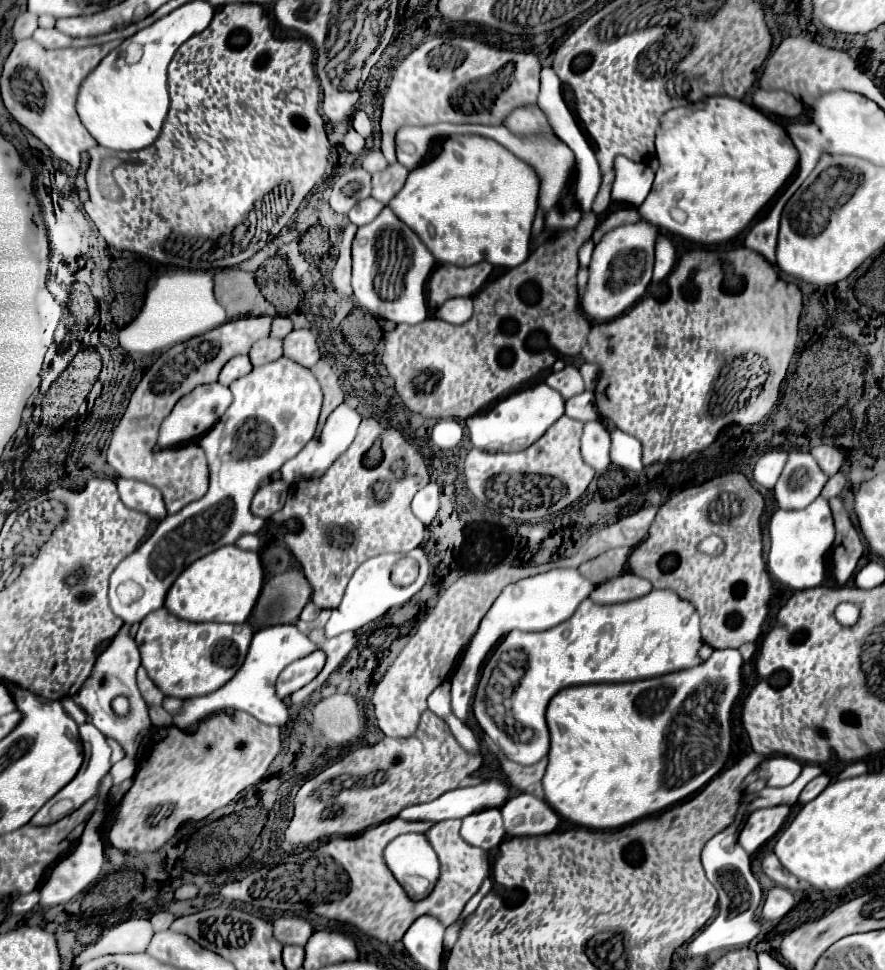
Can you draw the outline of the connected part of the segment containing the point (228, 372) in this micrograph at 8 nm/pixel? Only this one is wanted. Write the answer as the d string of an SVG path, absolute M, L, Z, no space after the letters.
M247 356L231 358L231 360L223 366L223 370L221 370L221 374L219 374L219 382L221 382L223 386L229 386L233 380L249 374L251 368L253 368L253 366L251 366L251 362L249 362Z

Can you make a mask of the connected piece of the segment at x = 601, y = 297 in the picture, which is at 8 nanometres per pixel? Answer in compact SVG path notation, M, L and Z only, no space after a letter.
M639 222L619 226L603 236L603 240L595 246L591 266L589 266L589 282L585 288L585 298L581 302L583 314L593 322L607 322L621 314L625 314L641 296L645 294L655 260L655 242L661 234L659 226Z

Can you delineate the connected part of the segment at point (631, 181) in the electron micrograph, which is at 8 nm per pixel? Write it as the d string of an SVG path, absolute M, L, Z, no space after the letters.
M625 156L615 158L615 182L611 200L627 206L641 206L647 198L655 172L647 164L637 164Z

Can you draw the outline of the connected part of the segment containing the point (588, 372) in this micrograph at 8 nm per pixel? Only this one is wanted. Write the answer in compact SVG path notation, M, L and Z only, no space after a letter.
M581 364L581 376L585 380L585 390L593 390L597 384L599 366L597 364Z

